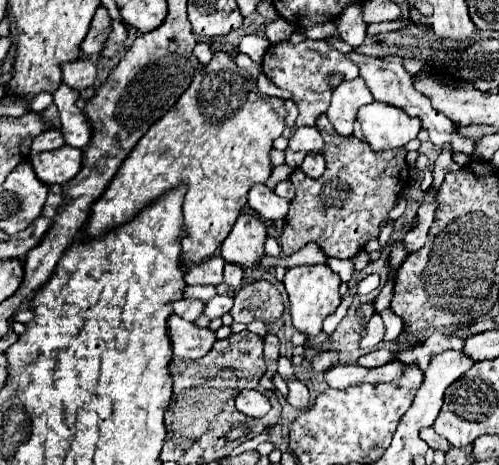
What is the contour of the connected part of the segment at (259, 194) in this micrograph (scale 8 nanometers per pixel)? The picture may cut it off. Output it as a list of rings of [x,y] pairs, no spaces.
[[[256,184],[248,192],[248,206],[260,214],[264,220],[282,220],[288,214],[290,202],[286,198],[280,198],[274,190],[270,190],[266,184]]]

